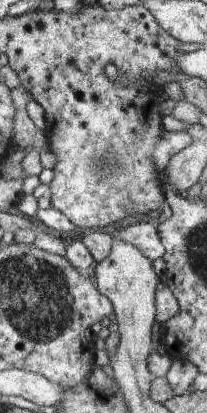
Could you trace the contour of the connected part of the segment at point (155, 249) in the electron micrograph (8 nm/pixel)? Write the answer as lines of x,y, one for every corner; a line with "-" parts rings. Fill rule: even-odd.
145,221
133,223
118,232
114,232
115,238
123,239
125,243
135,245
148,259
164,258
165,245
161,240
156,223

